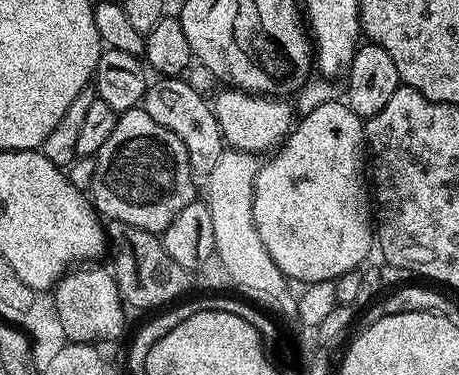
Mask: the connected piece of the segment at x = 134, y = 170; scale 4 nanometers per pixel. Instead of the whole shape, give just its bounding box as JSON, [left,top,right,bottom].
[89,107,196,234]

